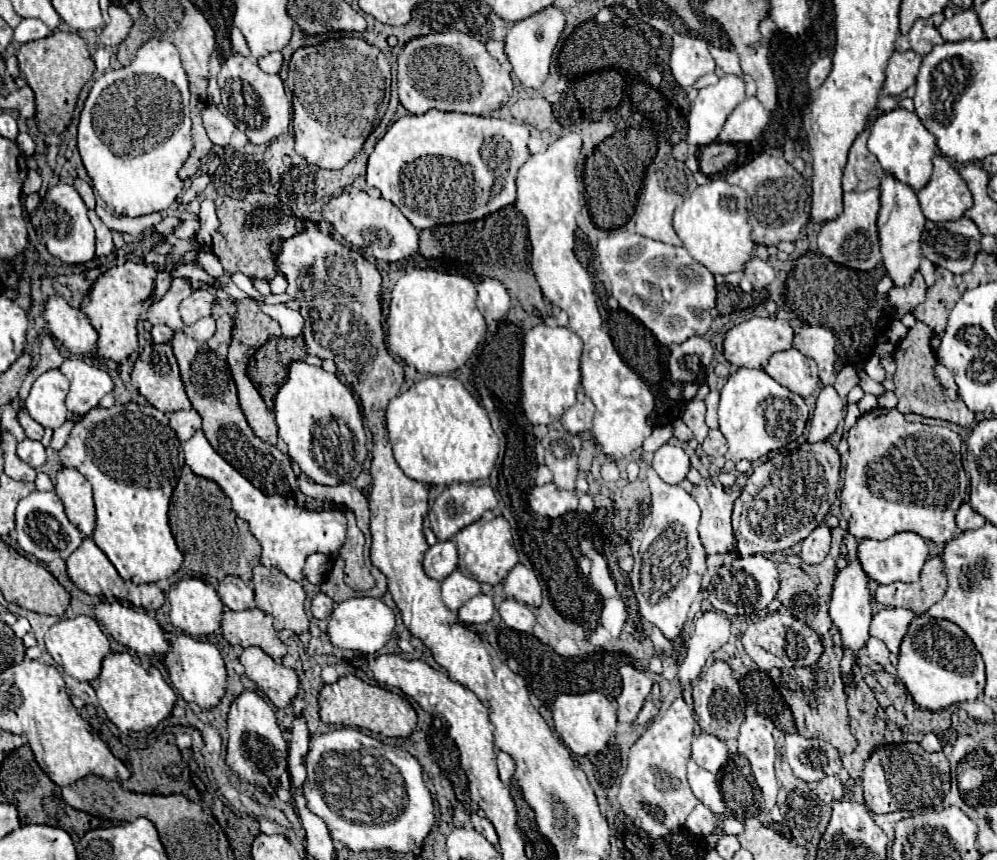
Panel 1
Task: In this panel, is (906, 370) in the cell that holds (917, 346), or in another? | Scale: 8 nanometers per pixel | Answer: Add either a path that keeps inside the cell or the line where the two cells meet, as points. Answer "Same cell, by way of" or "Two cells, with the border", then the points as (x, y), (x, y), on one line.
Same cell, by way of (910, 356)

